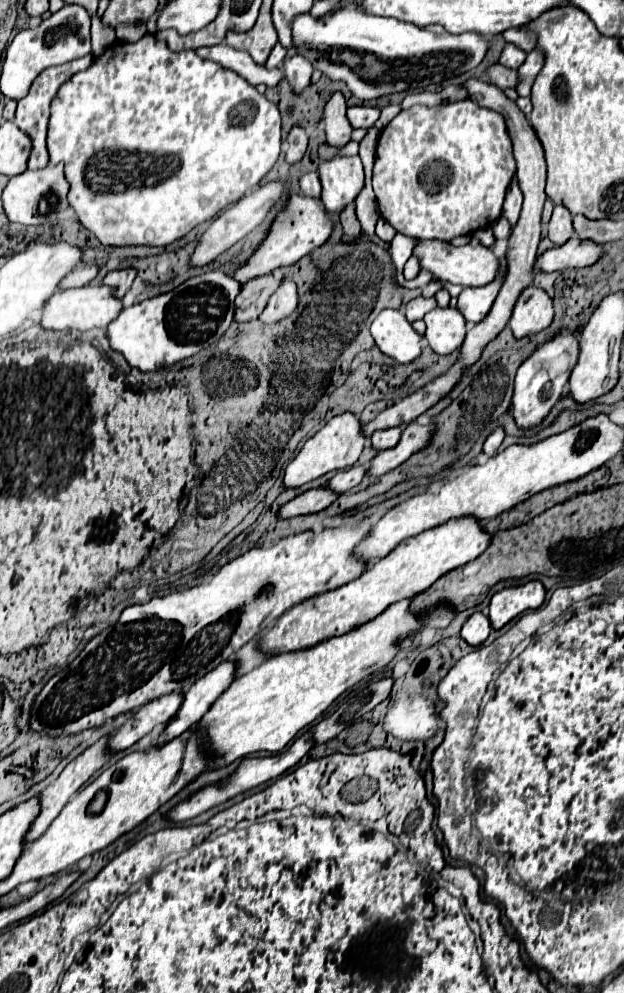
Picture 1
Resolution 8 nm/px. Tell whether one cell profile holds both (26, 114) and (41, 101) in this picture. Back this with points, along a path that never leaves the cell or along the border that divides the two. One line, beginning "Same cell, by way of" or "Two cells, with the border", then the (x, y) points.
Same cell, by way of (34, 106)

